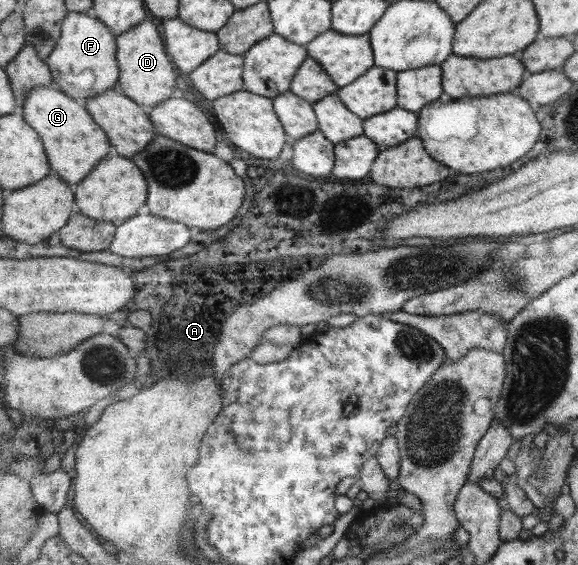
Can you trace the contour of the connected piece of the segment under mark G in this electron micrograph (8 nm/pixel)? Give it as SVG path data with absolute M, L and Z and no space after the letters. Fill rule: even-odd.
M56 85L34 88L22 113L26 121L41 133L54 171L72 184L86 180L110 153L112 141L109 134L96 121L85 102L73 98Z

